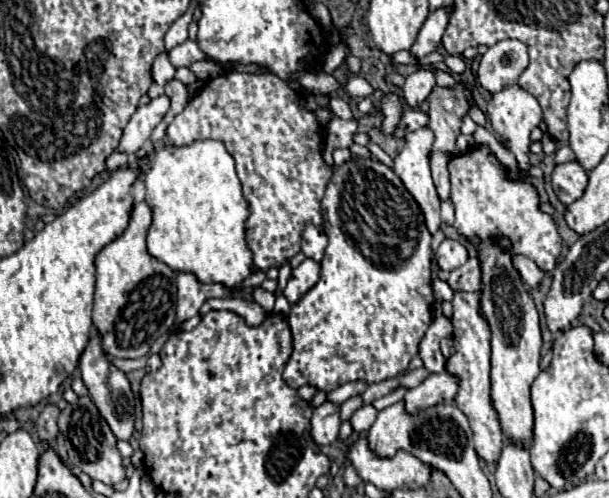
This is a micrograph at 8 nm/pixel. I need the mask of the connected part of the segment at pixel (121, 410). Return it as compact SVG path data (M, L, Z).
M99 333L91 337L89 345L81 353L81 357L79 357L79 371L81 371L85 387L89 389L91 401L97 405L99 413L103 415L103 419L107 421L107 425L111 427L115 437L123 439L123 441L129 441L129 437L133 435L135 397L133 397L133 391L131 391L131 383L127 379L127 373L111 363L111 359L107 357L107 353L105 353L105 349L101 345L101 335Z

